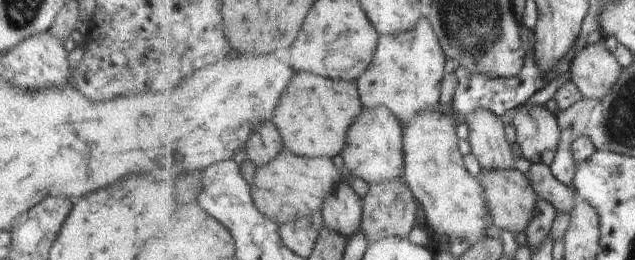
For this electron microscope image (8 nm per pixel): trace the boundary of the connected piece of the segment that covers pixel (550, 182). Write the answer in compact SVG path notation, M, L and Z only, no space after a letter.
M534 162L526 173L533 189L537 192L539 201L551 202L558 210L569 212L571 215L576 205L581 201L576 197L577 189L564 184L545 162Z

